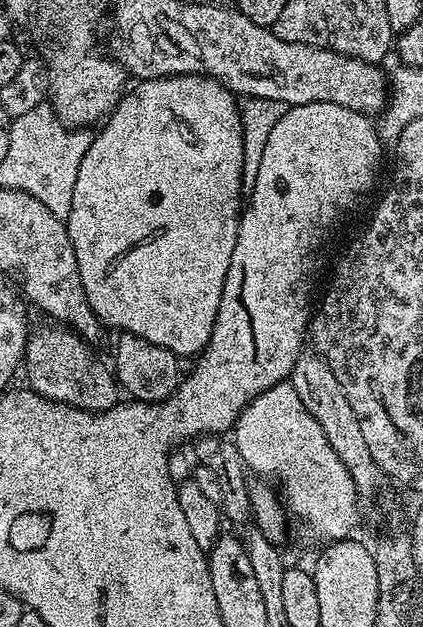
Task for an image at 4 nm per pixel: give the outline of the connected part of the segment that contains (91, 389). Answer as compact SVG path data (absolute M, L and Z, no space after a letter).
M54 327L58 329L38 329L29 334L26 339L26 355L24 358L24 373L26 369L26 377L29 388L39 393L41 397L52 399L56 403L64 403L71 405L77 409L83 409L89 413L102 413L106 409L119 404L120 386L115 380L115 374L111 372L102 361L98 361L98 357L93 353L91 346L83 341L78 333L71 331L66 327Z

